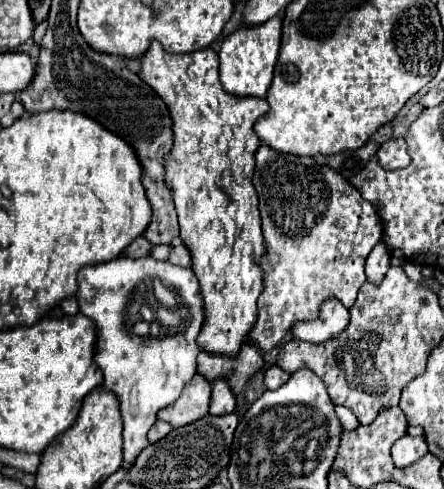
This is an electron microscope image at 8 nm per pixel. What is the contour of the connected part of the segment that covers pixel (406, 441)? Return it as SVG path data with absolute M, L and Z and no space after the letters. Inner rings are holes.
M404 435L392 445L392 459L394 459L394 465L398 465L398 467L412 465L420 457L424 457L426 453L428 453L428 447L426 447L424 437Z

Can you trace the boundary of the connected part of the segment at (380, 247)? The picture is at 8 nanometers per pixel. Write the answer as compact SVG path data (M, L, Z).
M381 240L372 249L372 253L368 255L368 259L366 259L366 277L368 277L368 283L378 285L384 279L384 273L387 273L391 267L391 257L392 255L386 249L386 244Z

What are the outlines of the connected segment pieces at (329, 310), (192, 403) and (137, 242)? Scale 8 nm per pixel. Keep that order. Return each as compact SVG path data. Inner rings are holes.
M326 299L320 305L320 315L312 323L294 323L292 335L308 343L322 343L342 333L348 327L348 309L338 299Z
M196 373L186 383L180 399L158 411L158 419L170 423L172 427L184 427L188 423L194 423L196 419L202 419L208 413L210 391L212 391L210 383Z
M140 237L140 239L134 239L134 241L122 251L122 255L124 255L124 257L148 257L148 255L150 255L150 247L152 247L152 243L148 243L144 237Z

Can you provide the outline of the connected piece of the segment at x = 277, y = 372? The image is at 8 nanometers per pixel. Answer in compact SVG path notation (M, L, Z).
M270 367L270 369L266 369L266 375L264 375L264 385L268 387L268 389L278 389L278 387L282 387L284 383L286 383L286 379L290 377L290 373L286 373L286 371L282 371L280 367Z

